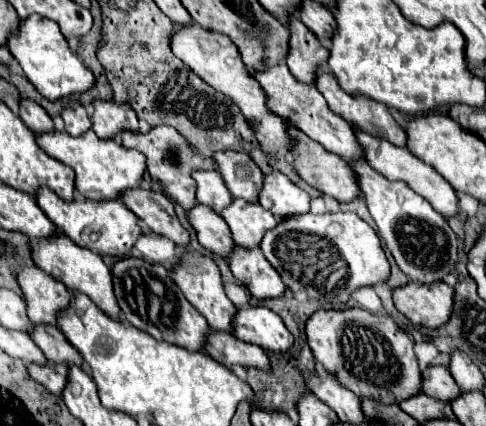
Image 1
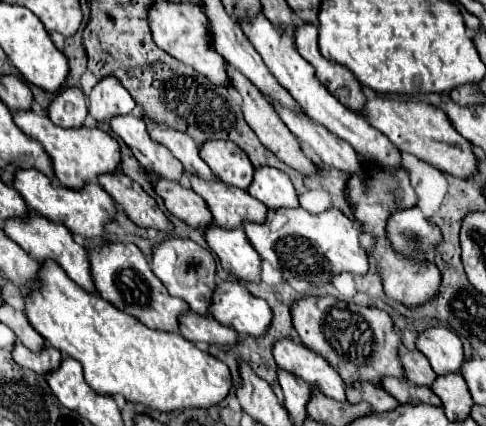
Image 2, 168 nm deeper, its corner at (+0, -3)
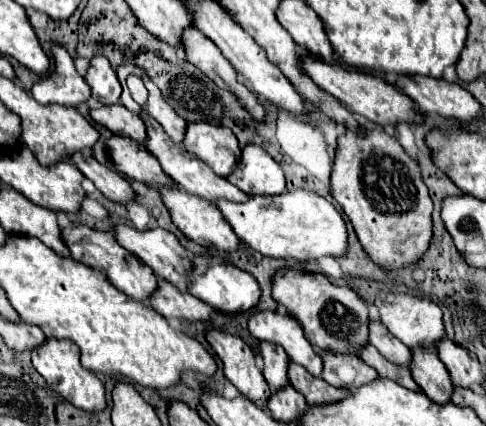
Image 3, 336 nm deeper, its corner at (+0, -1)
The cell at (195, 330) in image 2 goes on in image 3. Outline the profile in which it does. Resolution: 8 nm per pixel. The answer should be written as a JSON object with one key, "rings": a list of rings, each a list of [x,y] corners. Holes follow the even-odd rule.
{"rings":[[[158,277],[156,291],[148,297],[154,311],[166,319],[186,319],[186,321],[206,321],[210,319],[210,305],[200,301],[190,293],[182,293],[166,279]]]}

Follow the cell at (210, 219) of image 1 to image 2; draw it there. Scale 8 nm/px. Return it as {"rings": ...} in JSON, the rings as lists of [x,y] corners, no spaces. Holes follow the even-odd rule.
{"rings":[[[152,179],[158,195],[164,199],[166,209],[182,219],[192,229],[206,229],[212,223],[212,213],[206,201],[186,185],[180,183],[166,183],[166,179]]]}

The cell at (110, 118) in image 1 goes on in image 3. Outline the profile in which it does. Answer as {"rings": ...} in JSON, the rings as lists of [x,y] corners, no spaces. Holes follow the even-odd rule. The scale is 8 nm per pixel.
{"rings":[[[94,55],[88,63],[88,71],[84,75],[86,83],[92,89],[92,99],[98,103],[118,103],[122,87],[120,81],[116,77],[114,67],[110,65],[110,61],[104,55]]]}

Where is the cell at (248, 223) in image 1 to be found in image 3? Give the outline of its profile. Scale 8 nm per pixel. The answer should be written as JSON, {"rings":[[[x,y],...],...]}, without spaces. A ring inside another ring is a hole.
{"rings":[[[140,97],[138,99],[138,103],[140,103],[140,107],[142,107],[142,119],[144,119],[144,125],[146,125],[146,149],[160,161],[160,165],[162,165],[162,171],[168,175],[168,177],[172,177],[182,189],[186,189],[188,193],[194,193],[194,195],[198,195],[198,197],[204,197],[204,199],[208,199],[208,201],[216,201],[218,197],[224,197],[224,199],[230,199],[230,201],[236,201],[236,203],[240,203],[240,201],[246,201],[248,199],[248,195],[246,193],[242,193],[240,189],[236,189],[232,183],[228,183],[224,177],[220,177],[220,175],[216,175],[204,161],[200,161],[196,155],[190,155],[188,151],[184,151],[178,143],[174,143],[166,133],[164,133],[164,129],[162,129],[162,125],[160,123],[156,123],[148,113],[146,113],[146,99],[144,97]]]}

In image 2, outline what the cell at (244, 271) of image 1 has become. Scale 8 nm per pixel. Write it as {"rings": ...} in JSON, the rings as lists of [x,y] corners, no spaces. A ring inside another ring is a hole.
{"rings":[[[214,223],[204,231],[204,237],[210,249],[220,257],[220,263],[226,273],[238,281],[260,283],[262,259],[258,251],[248,243],[244,229],[220,229]]]}

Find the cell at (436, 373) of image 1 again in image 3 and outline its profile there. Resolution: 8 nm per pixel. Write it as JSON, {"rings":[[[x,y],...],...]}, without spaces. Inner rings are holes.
{"rings":[[[370,319],[368,323],[368,335],[370,335],[370,343],[392,363],[396,365],[406,365],[412,359],[410,349],[402,343],[396,341],[396,337],[392,337],[392,333],[388,333],[388,329],[384,329],[384,325],[380,321]]]}

